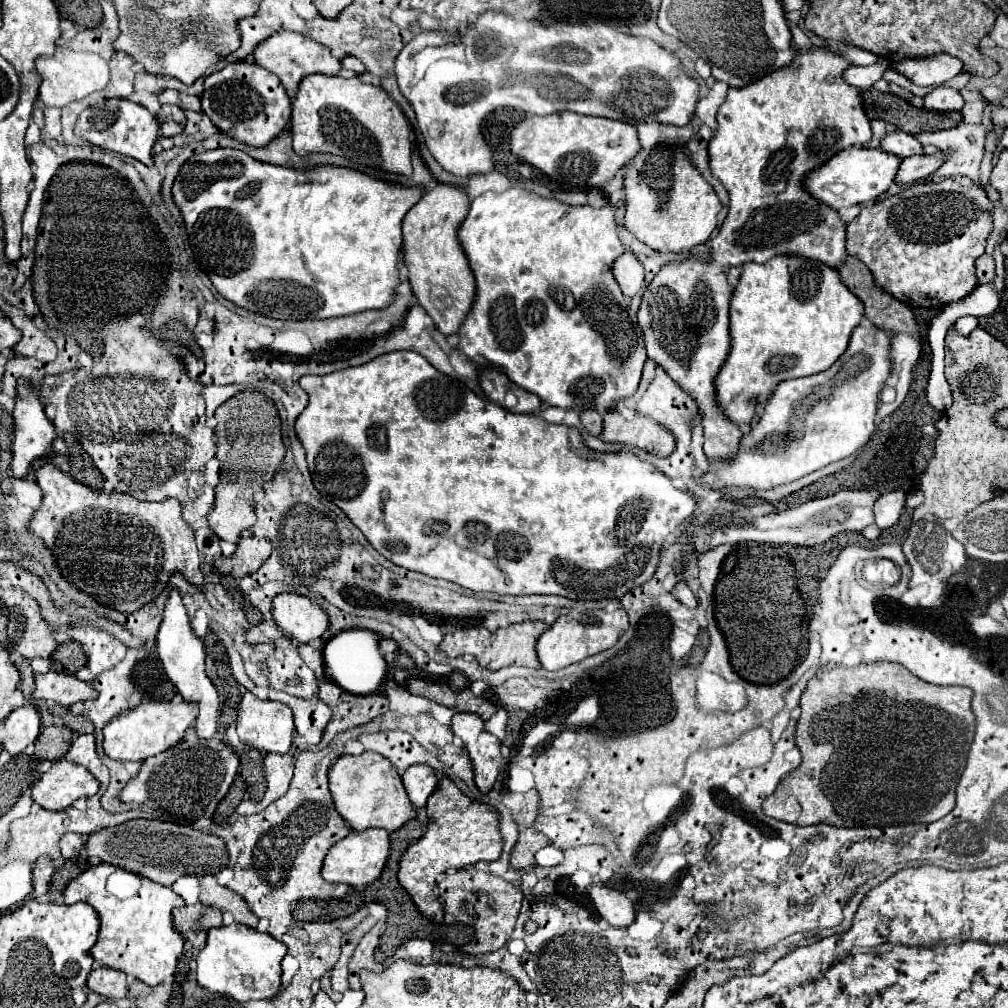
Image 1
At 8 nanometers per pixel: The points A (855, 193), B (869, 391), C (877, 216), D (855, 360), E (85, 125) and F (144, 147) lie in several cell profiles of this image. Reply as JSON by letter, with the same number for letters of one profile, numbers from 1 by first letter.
{"A":1,"B":2,"C":3,"D":2,"E":4,"F":4}

